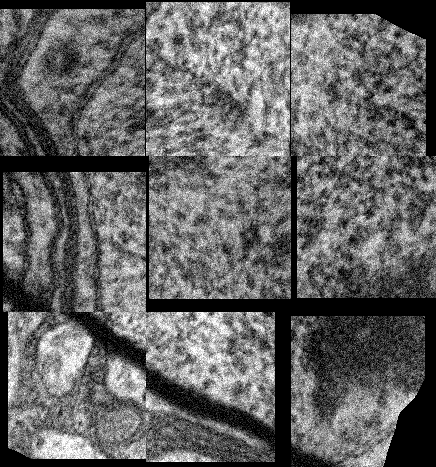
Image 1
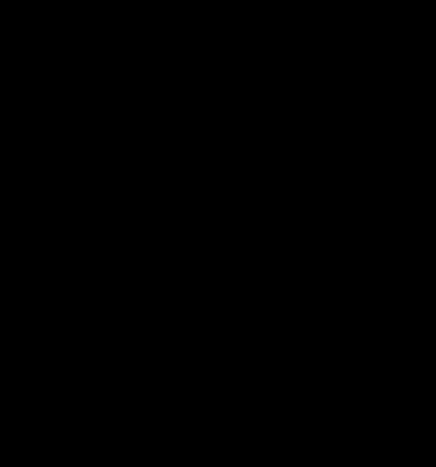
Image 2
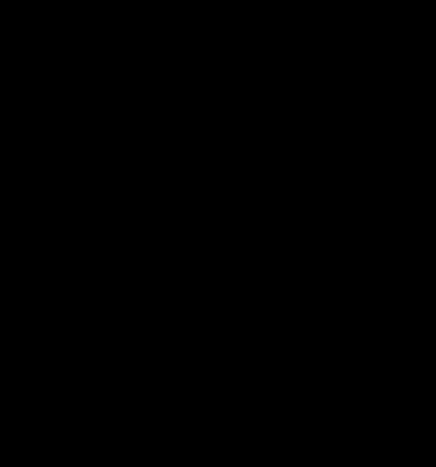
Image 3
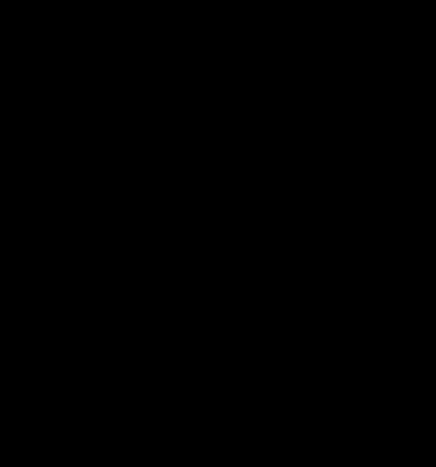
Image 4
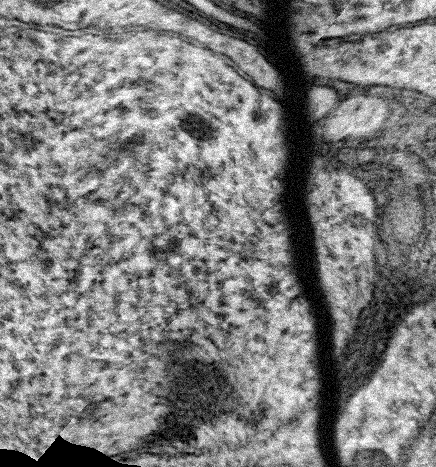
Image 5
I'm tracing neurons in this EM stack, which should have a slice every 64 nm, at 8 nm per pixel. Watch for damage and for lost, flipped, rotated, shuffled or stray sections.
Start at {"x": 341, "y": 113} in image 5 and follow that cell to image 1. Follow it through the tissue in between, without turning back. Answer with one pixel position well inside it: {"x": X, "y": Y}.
{"x": 63, "y": 354}

